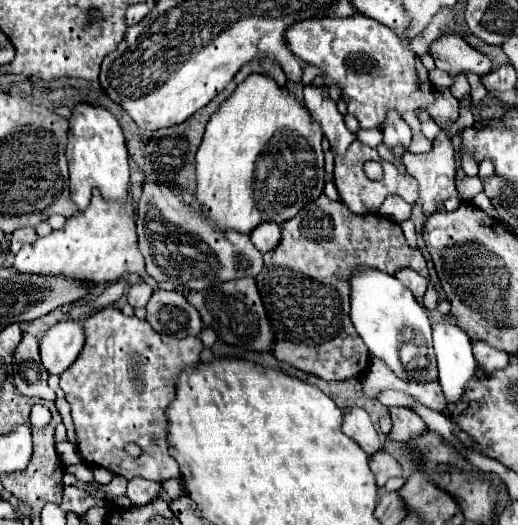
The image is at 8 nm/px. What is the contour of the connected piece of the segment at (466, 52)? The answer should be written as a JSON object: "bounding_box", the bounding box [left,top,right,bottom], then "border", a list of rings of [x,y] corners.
{"bounding_box":[428,31,490,77],"border":[[[444,31],[436,41],[432,41],[428,53],[434,57],[436,67],[446,73],[472,71],[480,77],[490,73],[490,59],[484,53],[470,47],[454,31]]]}

